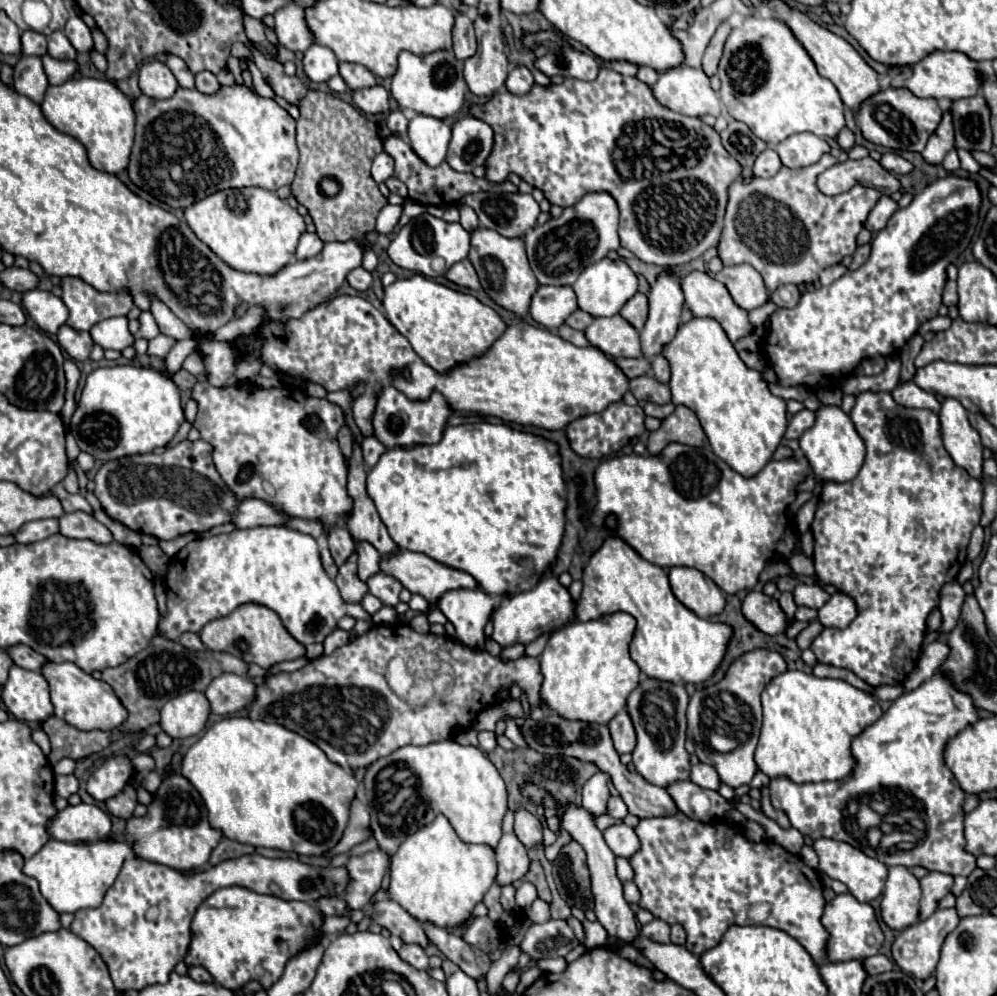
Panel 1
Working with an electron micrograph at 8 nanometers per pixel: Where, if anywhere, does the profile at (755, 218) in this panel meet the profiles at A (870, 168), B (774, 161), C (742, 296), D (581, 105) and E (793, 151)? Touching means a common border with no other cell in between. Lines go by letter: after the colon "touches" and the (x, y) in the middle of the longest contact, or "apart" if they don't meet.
A: touches (840, 192)
B: touches (767, 177)
C: touches (755, 270)
D: touches (725, 209)
E: touches (807, 165)

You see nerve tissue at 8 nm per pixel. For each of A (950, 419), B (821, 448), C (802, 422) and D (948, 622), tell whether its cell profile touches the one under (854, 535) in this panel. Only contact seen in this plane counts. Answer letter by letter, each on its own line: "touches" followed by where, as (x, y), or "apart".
A: touches (951, 456)
B: touches (861, 463)
C: apart
D: touches (941, 587)

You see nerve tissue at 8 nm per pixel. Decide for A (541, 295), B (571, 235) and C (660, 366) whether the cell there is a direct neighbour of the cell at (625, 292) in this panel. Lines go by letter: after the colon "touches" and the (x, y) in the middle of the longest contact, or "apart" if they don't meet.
A: touches (575, 296)
B: touches (585, 267)
C: apart

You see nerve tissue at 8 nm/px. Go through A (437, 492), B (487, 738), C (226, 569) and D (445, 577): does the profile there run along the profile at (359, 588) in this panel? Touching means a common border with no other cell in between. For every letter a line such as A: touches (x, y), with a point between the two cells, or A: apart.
A: apart
B: apart
C: touches (342, 596)
D: apart

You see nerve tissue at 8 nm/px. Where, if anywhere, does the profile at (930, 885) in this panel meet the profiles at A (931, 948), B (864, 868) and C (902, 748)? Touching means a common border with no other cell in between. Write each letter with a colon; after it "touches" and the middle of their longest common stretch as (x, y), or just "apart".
A: touches (928, 916)
B: apart
C: touches (941, 872)

